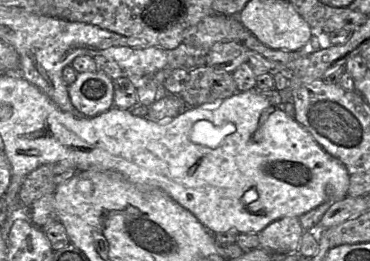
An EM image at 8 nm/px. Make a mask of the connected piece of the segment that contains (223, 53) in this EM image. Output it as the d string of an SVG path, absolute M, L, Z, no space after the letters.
M220 42L205 53L205 65L233 73L240 65L247 63L249 50L241 42Z

